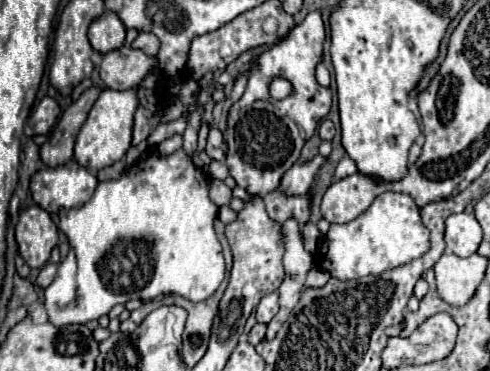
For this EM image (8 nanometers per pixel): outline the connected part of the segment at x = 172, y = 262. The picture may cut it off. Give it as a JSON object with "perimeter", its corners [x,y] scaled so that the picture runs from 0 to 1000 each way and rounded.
{"perimeter":[[[359,404],[347,420],[314,410],[278,437],[245,480],[204,491],[171,555],[127,566],[122,577],[122,620],[155,679],[159,739],[151,809],[114,809],[114,782],[90,782],[98,863],[110,879],[176,873],[220,846],[237,819],[310,809],[331,792],[363,792],[392,814],[429,803],[461,744],[453,663],[433,609],[441,577],[445,555],[424,528],[424,480],[392,442],[380,404]]]}

